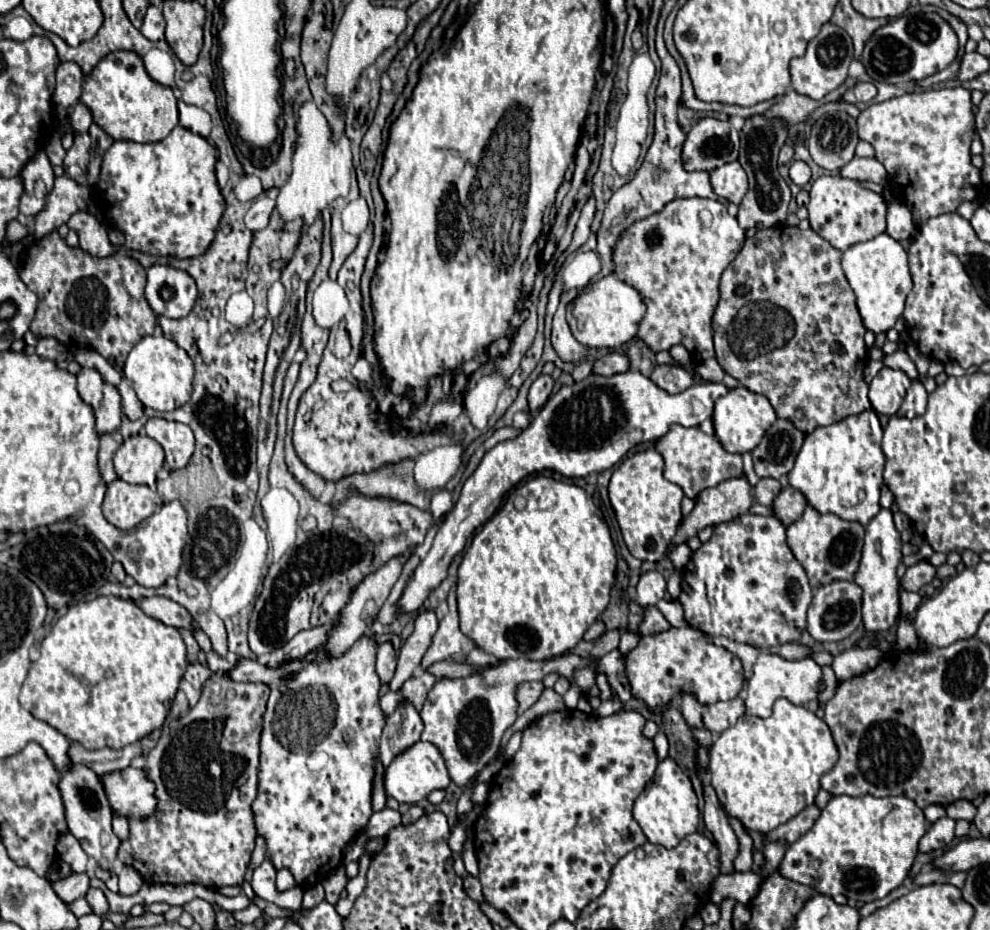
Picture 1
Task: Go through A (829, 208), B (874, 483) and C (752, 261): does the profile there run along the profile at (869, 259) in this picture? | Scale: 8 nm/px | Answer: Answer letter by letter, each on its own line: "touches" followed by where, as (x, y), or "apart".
A: touches (864, 241)
B: apart
C: touches (853, 292)

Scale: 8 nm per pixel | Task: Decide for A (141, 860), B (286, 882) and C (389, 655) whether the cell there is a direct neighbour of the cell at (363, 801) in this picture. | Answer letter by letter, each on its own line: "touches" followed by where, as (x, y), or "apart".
A: touches (254, 799)
B: touches (290, 872)
C: touches (375, 665)

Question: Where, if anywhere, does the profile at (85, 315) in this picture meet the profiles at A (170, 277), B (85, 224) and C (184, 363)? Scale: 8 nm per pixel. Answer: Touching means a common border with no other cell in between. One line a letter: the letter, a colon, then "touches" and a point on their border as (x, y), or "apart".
A: touches (146, 297)
B: touches (94, 255)
C: touches (132, 347)

